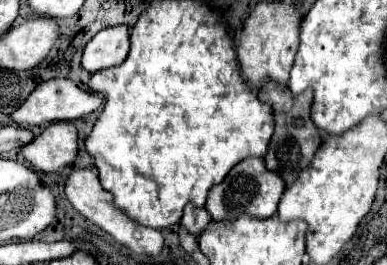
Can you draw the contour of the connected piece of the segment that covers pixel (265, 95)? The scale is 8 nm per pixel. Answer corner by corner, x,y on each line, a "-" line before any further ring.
266,82
260,88
258,98
272,108
272,116
274,116
274,136
270,140
268,154
264,158
266,168
276,172
286,182
286,186
290,186
294,180
298,180
300,172
312,164
312,158
314,158
316,150
322,144
322,136
320,136
318,128
310,120
312,92
308,90
308,92
302,92
300,96
294,98
288,88
284,88
284,86
276,84
276,82

